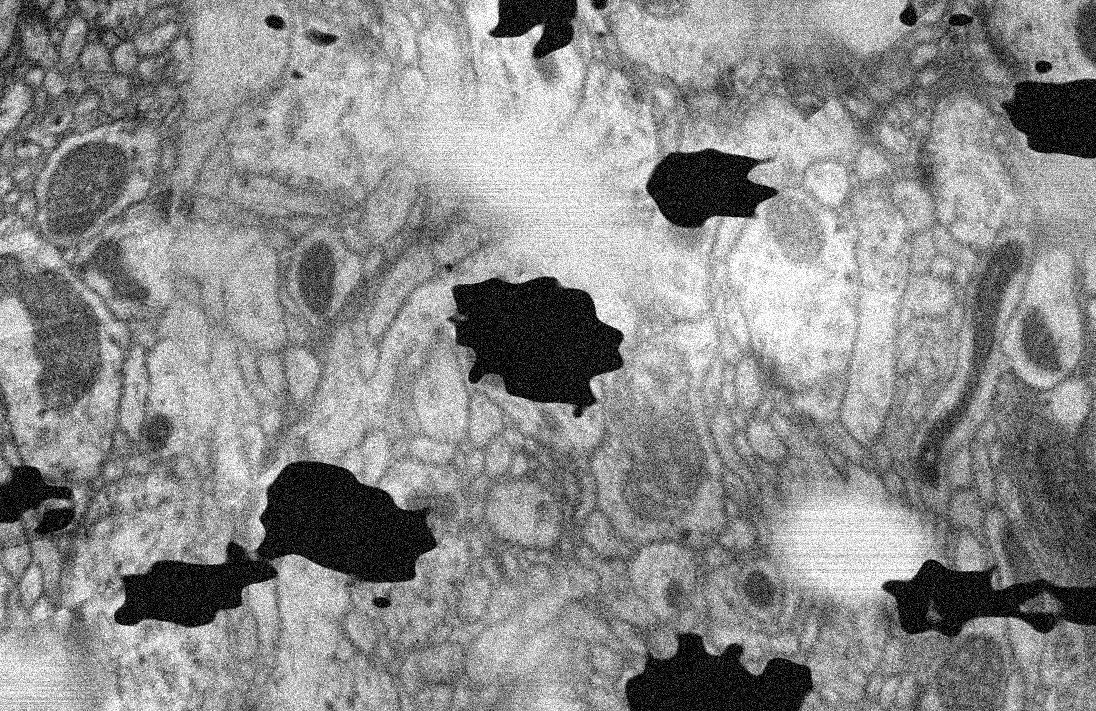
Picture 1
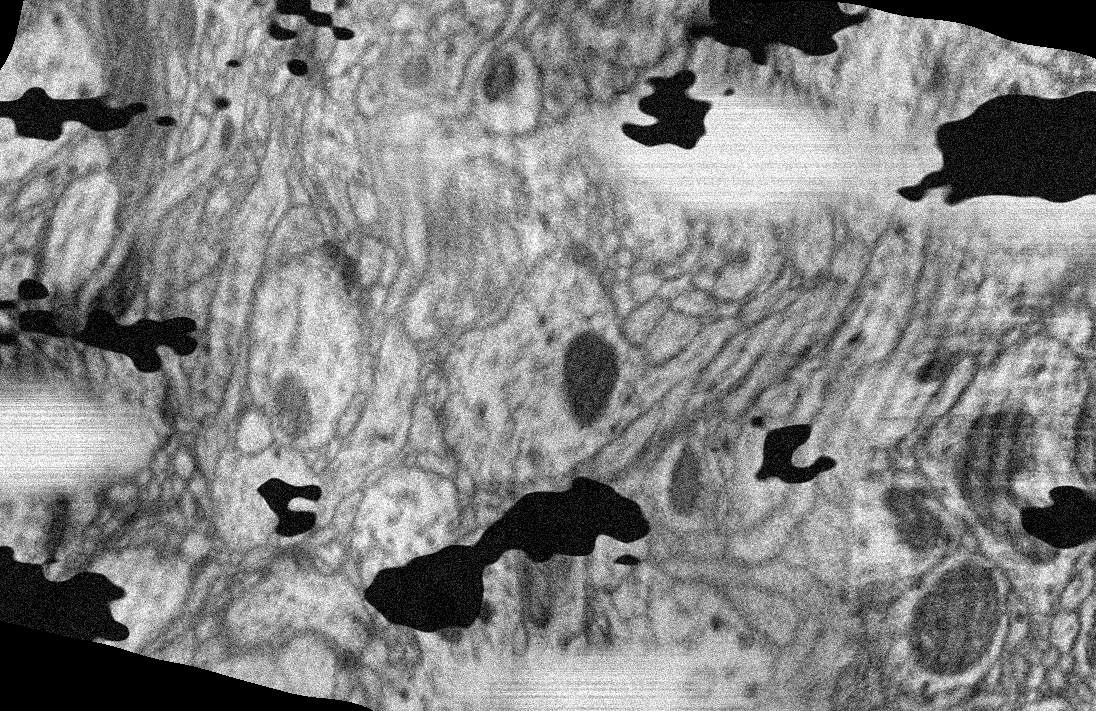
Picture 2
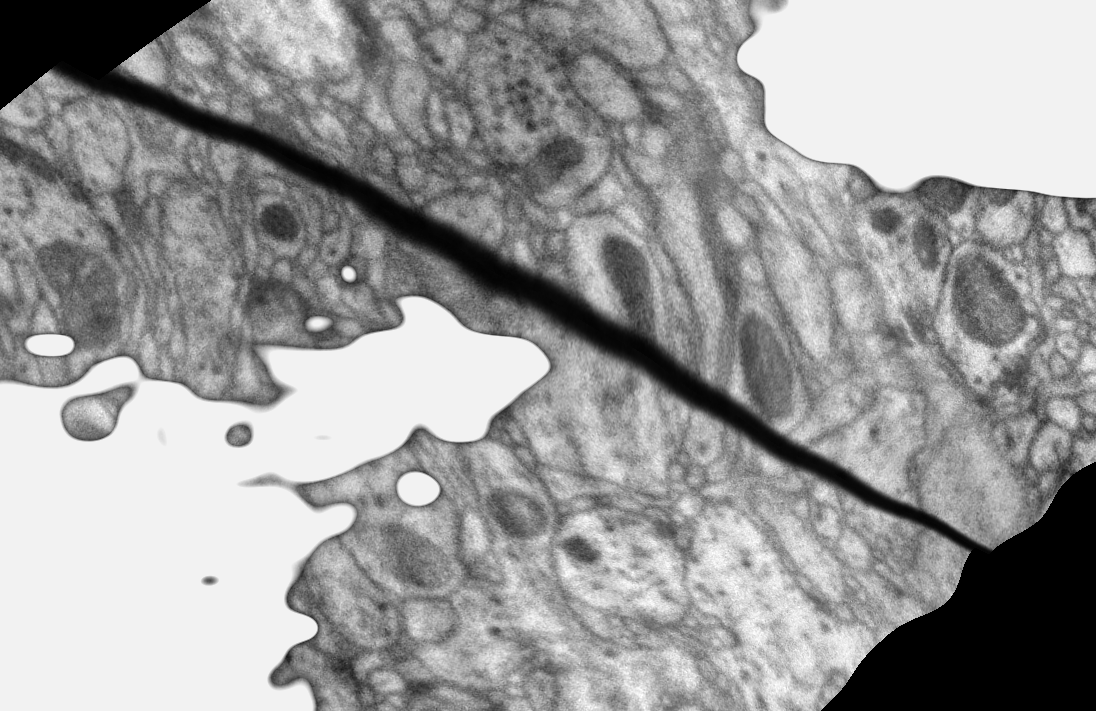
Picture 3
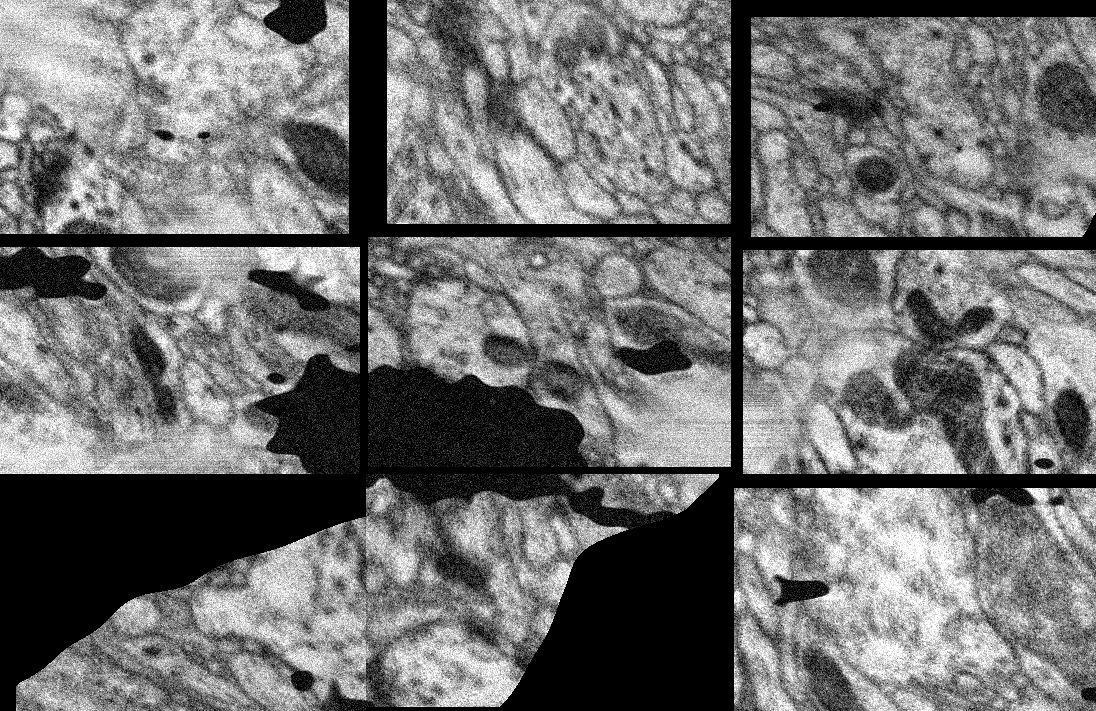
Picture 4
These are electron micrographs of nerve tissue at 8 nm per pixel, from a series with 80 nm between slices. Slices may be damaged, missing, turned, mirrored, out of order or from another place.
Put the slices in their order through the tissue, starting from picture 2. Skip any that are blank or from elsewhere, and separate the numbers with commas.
2, 1, 3, 4

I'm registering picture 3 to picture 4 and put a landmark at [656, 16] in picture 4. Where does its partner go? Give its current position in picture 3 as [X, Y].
[455, 208]

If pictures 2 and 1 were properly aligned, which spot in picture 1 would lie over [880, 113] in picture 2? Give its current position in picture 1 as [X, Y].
[299, 668]

